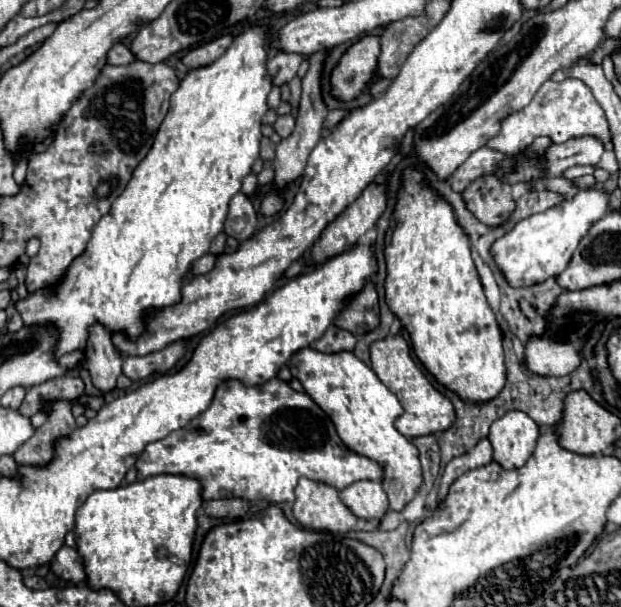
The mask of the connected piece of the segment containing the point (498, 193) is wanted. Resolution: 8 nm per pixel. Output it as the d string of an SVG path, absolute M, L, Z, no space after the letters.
M481 176L463 192L467 208L487 226L501 226L515 210L511 186L497 176Z

